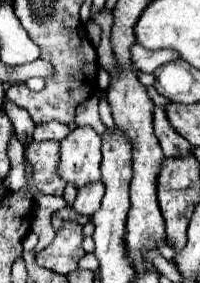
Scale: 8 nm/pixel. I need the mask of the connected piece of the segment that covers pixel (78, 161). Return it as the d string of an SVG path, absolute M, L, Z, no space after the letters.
M76 127L62 145L62 161L60 161L60 177L68 183L86 185L90 181L100 179L100 145L102 137L90 127Z

